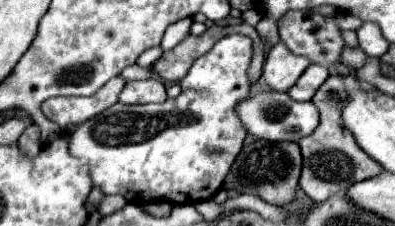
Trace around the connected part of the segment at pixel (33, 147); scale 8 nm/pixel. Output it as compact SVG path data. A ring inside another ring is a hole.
M30 124L22 132L22 136L18 138L18 148L28 158L34 158L42 150L42 144L40 144L40 128L36 124Z

